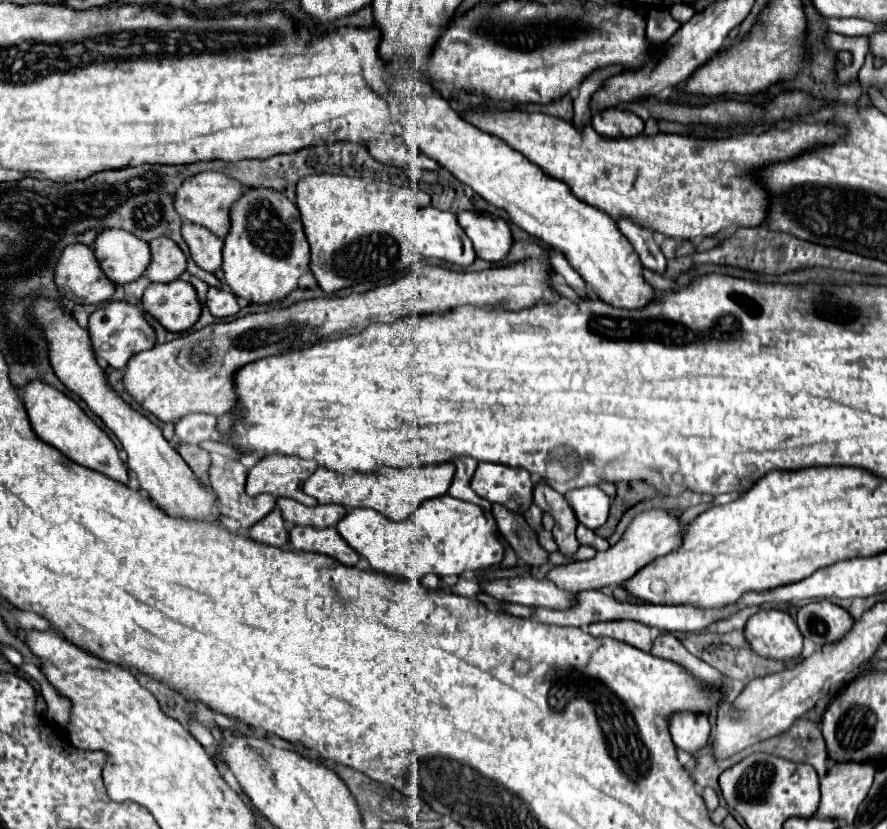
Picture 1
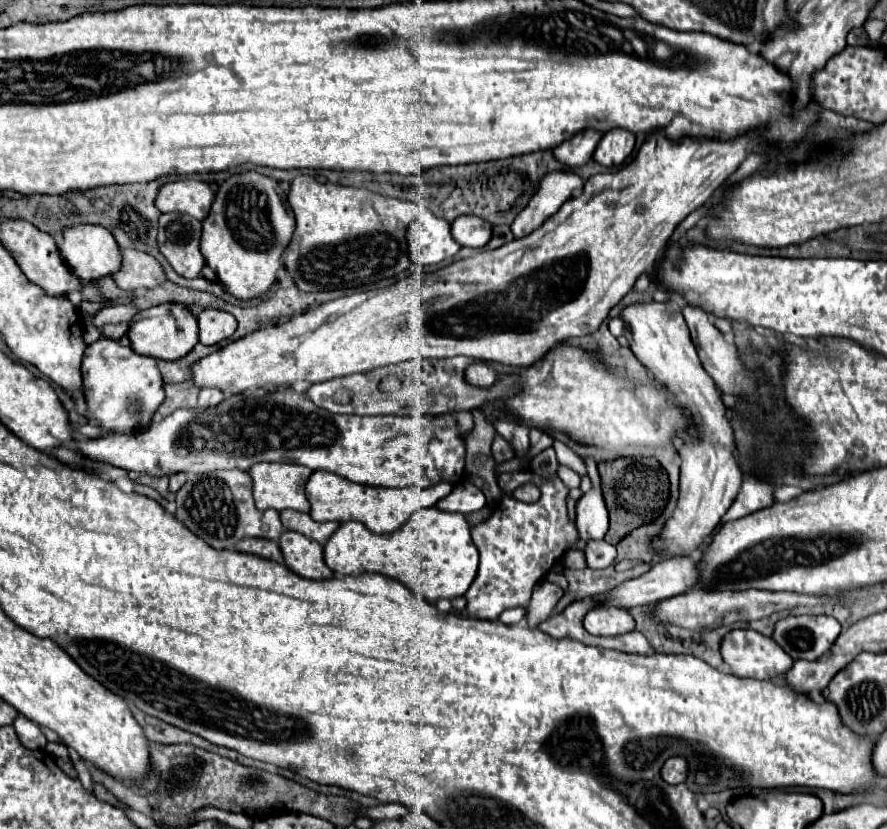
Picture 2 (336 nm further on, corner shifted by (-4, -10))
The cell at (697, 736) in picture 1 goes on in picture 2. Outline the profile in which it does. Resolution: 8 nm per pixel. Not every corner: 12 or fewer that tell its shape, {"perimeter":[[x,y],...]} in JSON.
{"perimeter":[[670,757],[662,767],[662,779],[670,785],[686,781],[686,759]]}

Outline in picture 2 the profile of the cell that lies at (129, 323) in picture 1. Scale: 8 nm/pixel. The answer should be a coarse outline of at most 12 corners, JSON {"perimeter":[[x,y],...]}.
{"perimeter":[[112,339],[86,347],[88,419],[146,429],[164,403],[156,359]]}

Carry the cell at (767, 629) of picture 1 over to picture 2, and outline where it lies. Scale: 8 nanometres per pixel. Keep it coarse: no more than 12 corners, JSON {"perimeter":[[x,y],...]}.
{"perimeter":[[732,629],[720,655],[736,677],[772,679],[792,657],[772,637]]}

